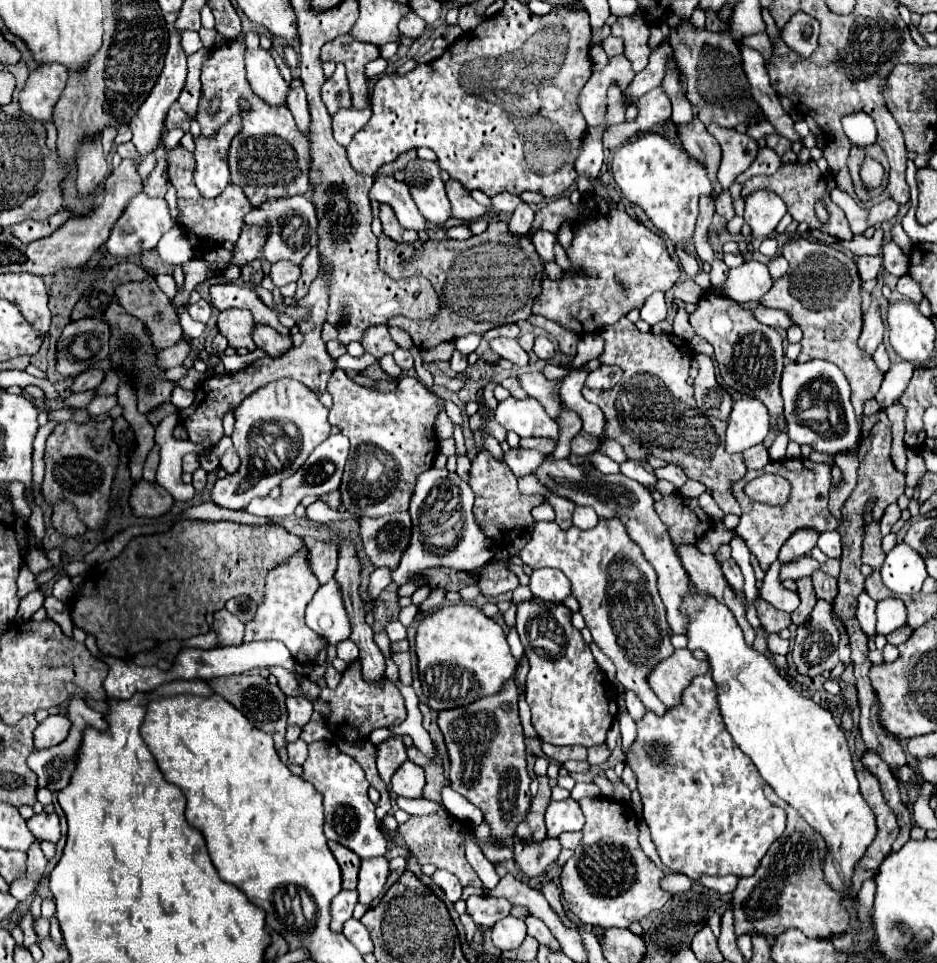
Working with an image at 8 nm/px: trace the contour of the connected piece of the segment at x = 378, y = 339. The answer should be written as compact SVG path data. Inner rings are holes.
M371 326L367 328L365 336L363 336L363 348L365 352L373 354L375 358L383 358L383 354L393 354L399 346L393 344L387 326Z

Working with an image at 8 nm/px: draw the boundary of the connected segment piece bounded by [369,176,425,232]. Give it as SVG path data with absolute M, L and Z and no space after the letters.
M393 176L375 178L375 184L369 192L369 200L389 204L395 210L397 218L401 220L401 226L415 230L415 232L425 230L425 218L421 216L421 212L413 204L409 188L403 182L397 182Z

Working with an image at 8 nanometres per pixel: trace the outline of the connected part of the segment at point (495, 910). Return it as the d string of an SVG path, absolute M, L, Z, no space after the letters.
M471 895L467 898L467 914L475 920L479 926L491 928L497 920L505 918L511 910L511 904L501 898L479 898Z

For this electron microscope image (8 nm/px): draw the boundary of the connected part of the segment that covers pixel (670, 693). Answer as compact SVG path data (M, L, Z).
M683 648L675 650L669 658L661 660L649 672L647 684L665 706L675 706L681 700L683 688L687 688L695 676L705 674L707 670L709 666L705 664L705 660L697 660L687 648Z

